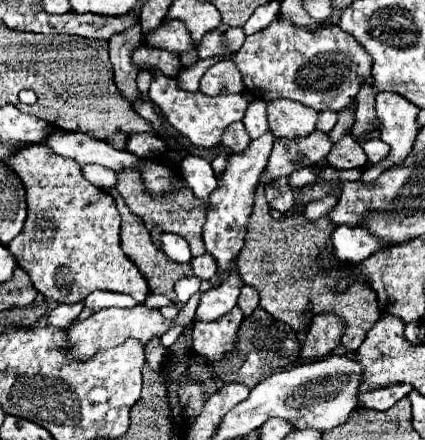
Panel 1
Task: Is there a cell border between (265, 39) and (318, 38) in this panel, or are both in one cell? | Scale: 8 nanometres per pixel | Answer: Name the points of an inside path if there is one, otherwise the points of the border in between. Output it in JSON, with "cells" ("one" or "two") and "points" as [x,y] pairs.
{"cells":"one","points":[[289,32],[316,39]]}

